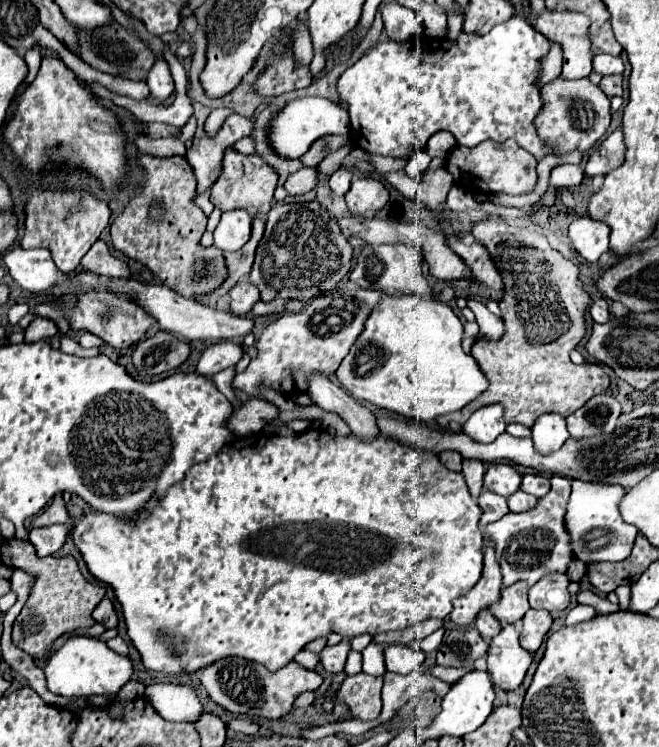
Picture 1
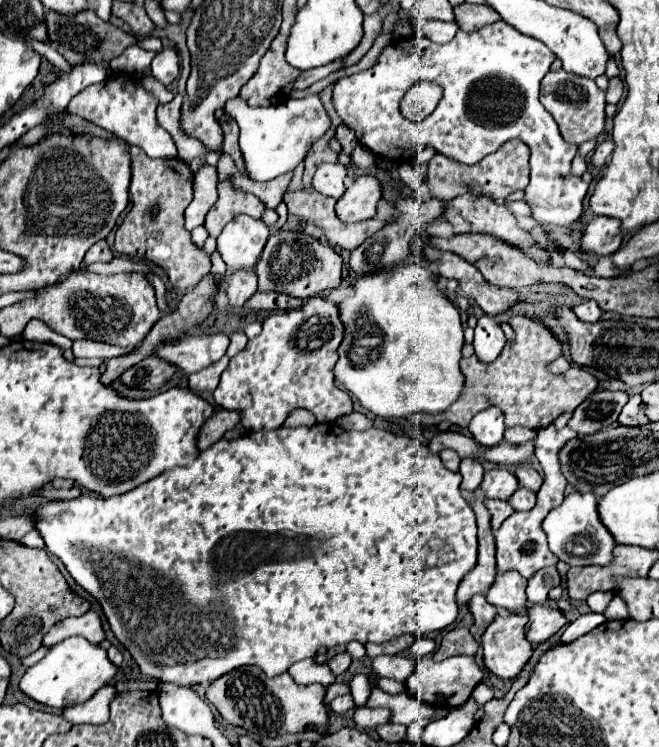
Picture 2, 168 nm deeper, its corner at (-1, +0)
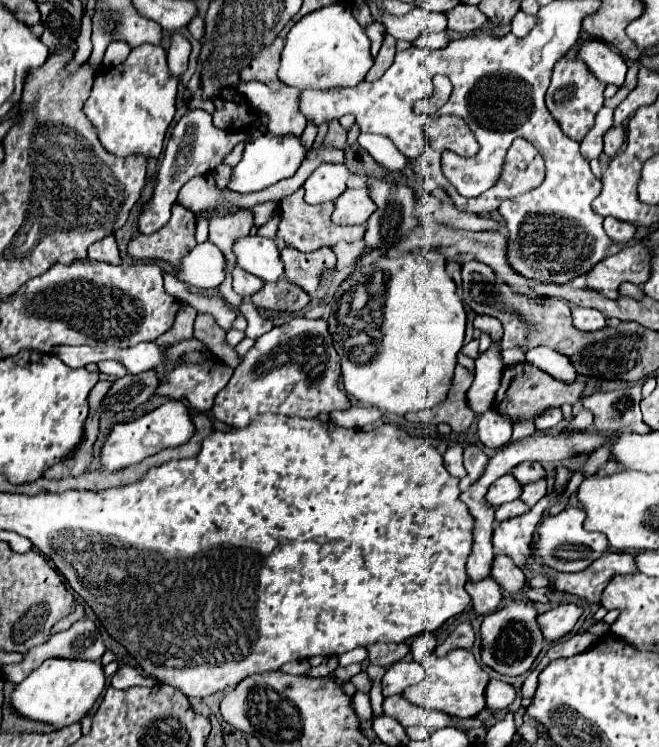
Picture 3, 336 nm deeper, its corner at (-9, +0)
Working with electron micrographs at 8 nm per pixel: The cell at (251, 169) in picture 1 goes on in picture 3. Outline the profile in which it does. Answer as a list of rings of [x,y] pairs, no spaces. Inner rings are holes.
[[[240,210],[236,214],[216,216],[210,220],[208,240],[222,250],[230,268],[236,266],[236,254],[232,252],[232,246],[238,238],[248,236],[250,228],[252,228],[252,212],[250,210]]]

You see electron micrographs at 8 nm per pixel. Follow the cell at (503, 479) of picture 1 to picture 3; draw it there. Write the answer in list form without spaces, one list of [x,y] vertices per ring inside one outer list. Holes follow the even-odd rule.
[[[504,474],[502,478],[498,478],[498,480],[488,488],[486,500],[488,500],[492,506],[500,506],[500,504],[506,504],[506,502],[512,502],[512,500],[520,498],[520,492],[522,492],[522,486],[514,480],[514,476],[512,476],[512,474]]]

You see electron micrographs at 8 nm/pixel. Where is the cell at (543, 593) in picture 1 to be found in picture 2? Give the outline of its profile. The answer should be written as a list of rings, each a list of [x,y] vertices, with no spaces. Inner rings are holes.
[[[552,566],[552,568],[542,568],[538,570],[530,580],[528,580],[528,588],[526,588],[526,594],[528,594],[528,602],[530,604],[544,604],[548,602],[548,592],[556,586],[562,584],[562,578],[560,578],[560,572]]]

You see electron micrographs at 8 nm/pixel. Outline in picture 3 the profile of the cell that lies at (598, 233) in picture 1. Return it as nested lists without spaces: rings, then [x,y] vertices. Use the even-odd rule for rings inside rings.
[[[604,218],[604,230],[606,234],[610,236],[610,240],[614,244],[628,244],[634,234],[636,234],[636,226],[630,224],[630,222],[622,222],[622,220],[616,220],[616,218]]]

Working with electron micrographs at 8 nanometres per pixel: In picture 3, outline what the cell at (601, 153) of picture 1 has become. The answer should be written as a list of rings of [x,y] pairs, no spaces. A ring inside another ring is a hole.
[[[620,124],[620,126],[612,126],[606,134],[604,134],[604,154],[606,156],[614,156],[622,144],[626,140],[626,128]]]

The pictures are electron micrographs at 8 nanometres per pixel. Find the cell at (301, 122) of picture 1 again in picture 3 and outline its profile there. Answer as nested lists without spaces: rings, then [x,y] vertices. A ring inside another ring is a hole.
[[[258,134],[252,140],[244,142],[244,154],[242,154],[242,160],[236,164],[236,168],[232,170],[228,190],[238,192],[238,194],[264,190],[264,188],[268,188],[268,186],[272,186],[284,178],[294,176],[300,162],[304,160],[304,156],[306,156],[306,150],[304,150],[300,138],[296,138],[296,136],[274,138],[268,134]]]

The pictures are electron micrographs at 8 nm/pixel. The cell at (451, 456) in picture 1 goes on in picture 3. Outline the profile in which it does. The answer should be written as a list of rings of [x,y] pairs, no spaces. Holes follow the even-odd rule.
[[[450,446],[444,454],[444,466],[446,470],[456,476],[456,478],[464,478],[466,476],[466,470],[464,470],[464,464],[462,464],[462,446]]]

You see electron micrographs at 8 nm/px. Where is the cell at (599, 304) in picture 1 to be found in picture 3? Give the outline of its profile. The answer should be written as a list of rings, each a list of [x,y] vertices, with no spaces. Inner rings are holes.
[[[572,306],[572,322],[574,328],[578,328],[580,332],[594,332],[606,326],[606,318],[602,316],[602,312],[594,308],[580,308],[580,306]]]

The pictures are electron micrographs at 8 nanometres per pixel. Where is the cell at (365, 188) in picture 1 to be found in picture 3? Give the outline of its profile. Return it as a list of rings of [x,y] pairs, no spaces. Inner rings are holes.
[[[348,188],[334,202],[334,224],[366,224],[370,214],[376,210],[366,188]]]

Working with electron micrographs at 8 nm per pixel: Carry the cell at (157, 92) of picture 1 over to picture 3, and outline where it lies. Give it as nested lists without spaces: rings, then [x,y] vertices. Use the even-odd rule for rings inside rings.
[[[176,32],[170,38],[170,50],[168,50],[168,68],[172,76],[180,76],[188,66],[190,56],[190,42],[184,34]]]

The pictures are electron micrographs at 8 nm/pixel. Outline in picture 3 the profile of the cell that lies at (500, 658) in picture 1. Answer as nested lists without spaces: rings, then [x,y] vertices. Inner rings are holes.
[[[512,602],[492,614],[488,614],[480,626],[482,636],[482,662],[504,676],[520,676],[530,670],[532,662],[542,650],[542,632],[536,622],[536,608],[534,604]]]

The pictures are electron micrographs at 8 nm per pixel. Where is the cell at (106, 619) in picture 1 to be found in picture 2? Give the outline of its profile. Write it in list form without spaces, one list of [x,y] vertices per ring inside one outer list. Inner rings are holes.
[[[90,610],[78,618],[66,618],[66,620],[54,624],[54,628],[44,636],[44,644],[54,646],[70,636],[84,636],[92,644],[98,644],[106,638],[104,630],[102,630],[100,616],[94,610]]]

